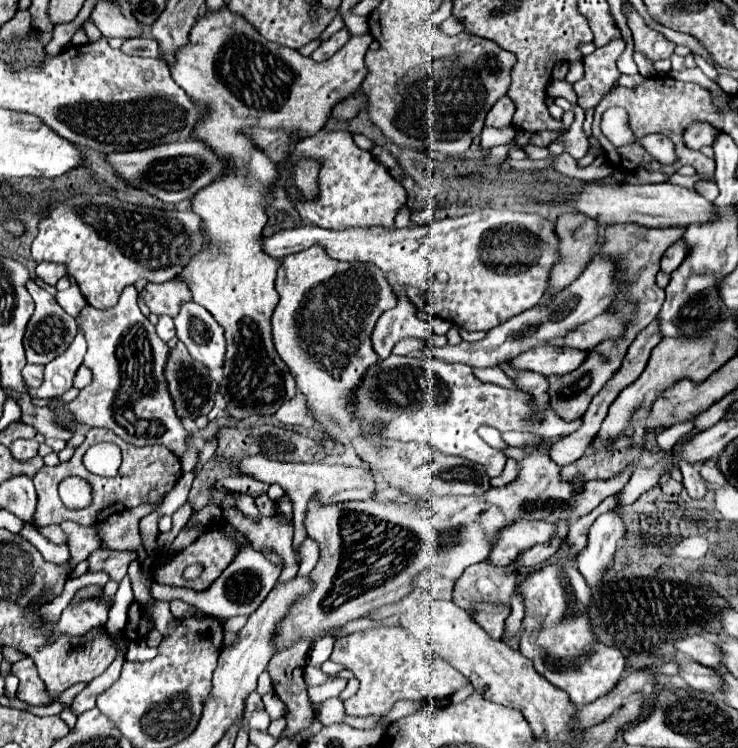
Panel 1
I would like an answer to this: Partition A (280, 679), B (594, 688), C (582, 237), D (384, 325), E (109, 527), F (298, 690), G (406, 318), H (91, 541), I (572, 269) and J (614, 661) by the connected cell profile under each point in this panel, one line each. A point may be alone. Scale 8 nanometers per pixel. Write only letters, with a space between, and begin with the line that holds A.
A F
B J
C I
D G
E
H

